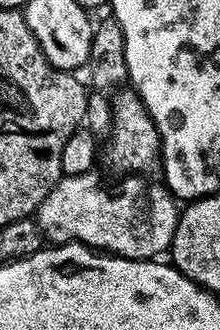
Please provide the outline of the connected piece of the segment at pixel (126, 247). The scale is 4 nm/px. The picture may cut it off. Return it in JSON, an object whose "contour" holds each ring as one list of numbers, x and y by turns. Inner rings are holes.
{"contour":[[96,170,78,175,66,175,58,181,43,197,35,212,37,223,50,244,82,243,85,247,92,247,94,251,103,251,110,255,122,255,128,259,151,259,158,257,170,250,173,246,179,203,172,191,160,182,148,183,148,178,126,174,121,183,112,191,103,180,97,176]]}

